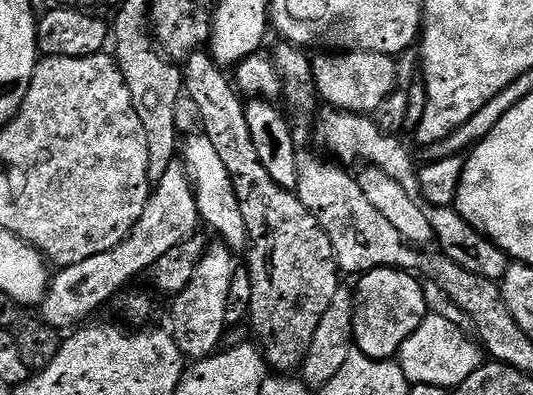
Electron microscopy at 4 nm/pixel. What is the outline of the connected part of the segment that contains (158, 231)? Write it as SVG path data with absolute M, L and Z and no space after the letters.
M182 163L171 164L154 185L141 218L116 248L105 250L105 254L93 254L93 258L85 258L85 262L60 267L56 271L59 273L50 277L41 305L42 320L56 330L71 330L82 325L86 316L97 311L102 304L109 303L120 291L119 296L131 284L129 282L134 276L139 276L142 272L144 275L153 266L153 262L157 262L157 258L169 254L169 250L173 250L173 246L182 240L196 235L198 228L195 227L200 227L200 224L191 180Z

